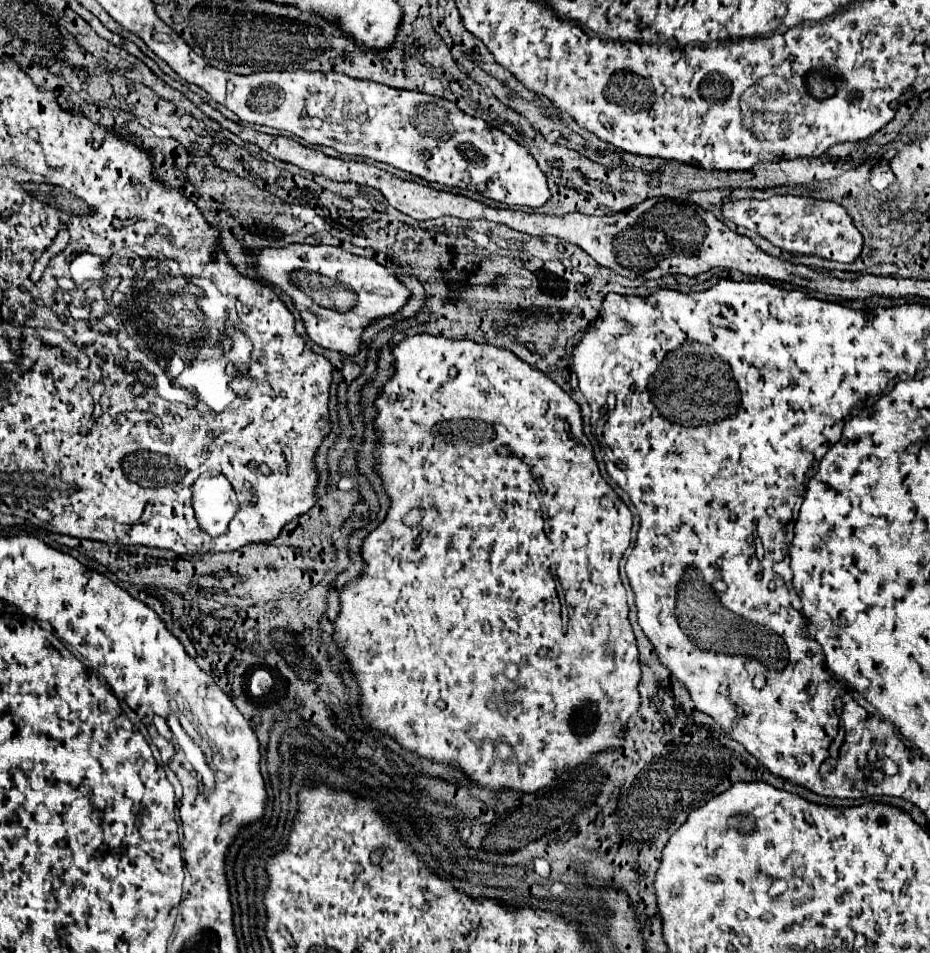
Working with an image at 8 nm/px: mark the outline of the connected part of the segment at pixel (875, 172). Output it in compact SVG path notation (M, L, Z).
M881 161L879 165L875 165L869 171L869 181L877 191L885 191L891 183L893 183L893 173L889 171L889 165L885 161Z

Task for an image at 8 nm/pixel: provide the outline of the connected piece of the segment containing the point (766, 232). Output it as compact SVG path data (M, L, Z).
M775 195L765 201L759 199L725 201L722 214L733 223L759 233L775 247L791 253L817 255L837 263L853 263L863 247L863 237L853 225L853 219L847 215L847 211L841 205L831 201L819 201L819 199L795 197L795 195Z

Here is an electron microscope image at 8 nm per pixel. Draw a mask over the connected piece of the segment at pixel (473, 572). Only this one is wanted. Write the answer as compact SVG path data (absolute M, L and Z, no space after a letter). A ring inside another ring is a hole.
M423 333L407 337L393 347L393 357L395 377L375 401L379 409L375 429L381 433L381 441L377 443L377 469L391 497L391 509L387 519L363 541L365 573L341 593L341 613L335 619L333 639L341 645L355 671L355 681L361 687L361 713L367 725L385 731L401 747L417 751L421 757L455 765L475 783L495 793L499 789L533 793L561 781L591 755L607 747L619 747L625 723L639 709L639 653L627 619L625 587L619 577L619 561L629 547L631 511L601 477L591 447L583 445L585 435L573 437L569 431L571 425L583 425L579 405L547 375L535 371L511 351L487 343L453 341ZM415 507L421 507L425 517L417 527L407 527L403 517ZM419 535L425 535L425 545L415 545ZM483 621L491 625L491 633L483 633ZM507 663L517 663L521 681L505 677Z

